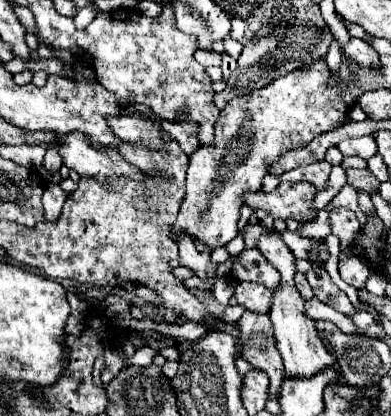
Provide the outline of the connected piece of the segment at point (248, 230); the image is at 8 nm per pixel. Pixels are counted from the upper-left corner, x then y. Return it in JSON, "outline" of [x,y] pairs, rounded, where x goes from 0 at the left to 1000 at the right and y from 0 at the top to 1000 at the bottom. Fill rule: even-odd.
{"outline":[[[662,536],[657,541],[632,541],[627,546],[627,594],[652,594],[657,575],[678,560],[708,560],[708,555],[678,555]]]}

